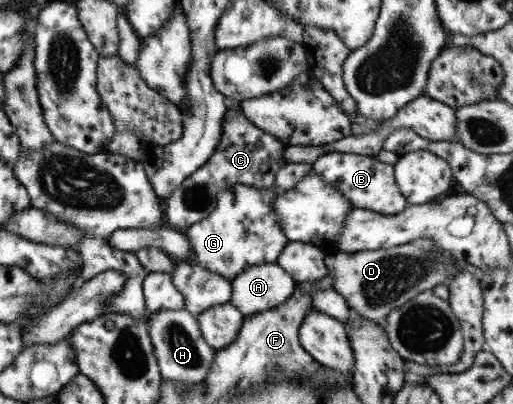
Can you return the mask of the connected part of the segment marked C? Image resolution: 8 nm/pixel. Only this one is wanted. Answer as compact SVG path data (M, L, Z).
M234 105L224 114L222 138L208 162L195 170L184 182L172 191L166 202L166 222L172 228L186 229L201 222L215 208L216 188L228 188L230 184L245 184L264 189L276 182L276 171L288 164L284 157L286 146L271 134L266 134L254 126L244 116L238 105Z

